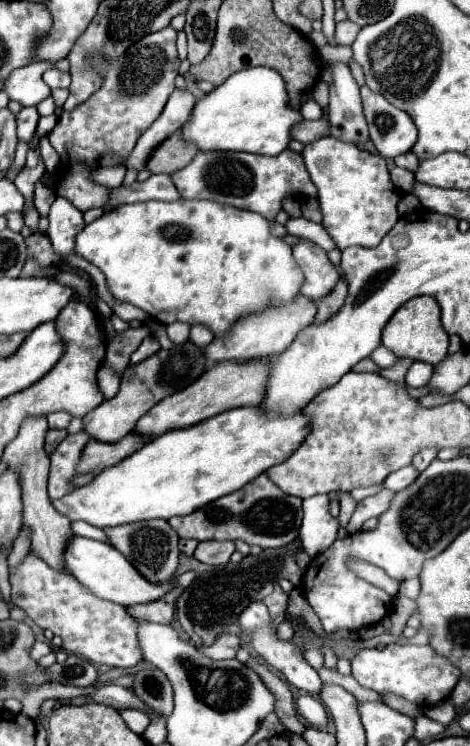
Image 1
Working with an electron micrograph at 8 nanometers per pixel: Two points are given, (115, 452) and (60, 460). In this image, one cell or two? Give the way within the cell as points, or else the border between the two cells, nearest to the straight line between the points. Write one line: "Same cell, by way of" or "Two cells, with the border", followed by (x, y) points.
Two cells, with the border (76, 488), (73, 479), (74, 476), (77, 476), (77, 467), (81, 462), (86, 444), (92, 438)

